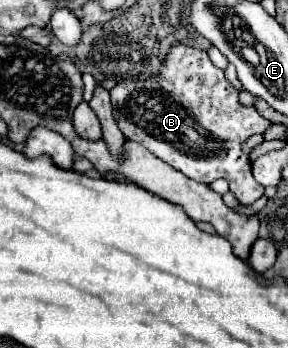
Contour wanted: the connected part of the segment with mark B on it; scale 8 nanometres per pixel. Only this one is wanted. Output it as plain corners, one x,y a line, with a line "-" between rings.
175,45
169,51
169,57
163,63
161,73
157,77
151,77
147,81
137,81
137,83
131,83
131,81
117,83
111,89
111,103
113,103
115,121
121,133
129,141
141,143
147,151
151,151
155,157
159,157
173,169
181,171
185,177
207,185
213,183
215,179
227,179
231,191
235,193
241,205
251,205
263,195
263,187
255,183
251,173
251,163
243,155
241,143
255,133
267,131
271,123
263,119
253,105
251,107
241,105
239,91
225,79
223,71
211,63
205,51
199,51
187,45

